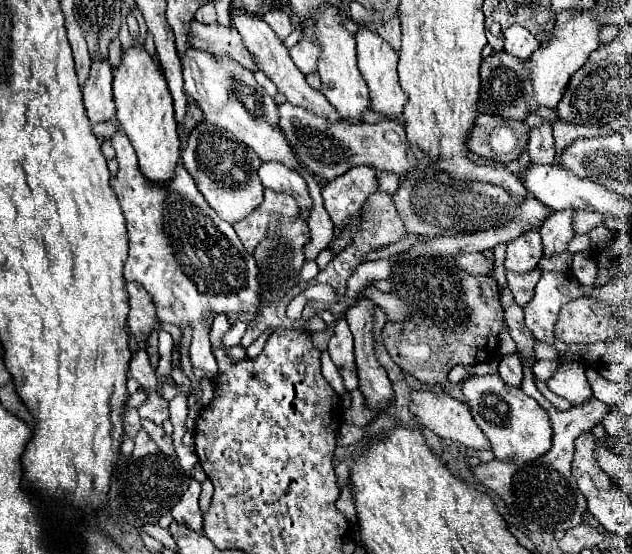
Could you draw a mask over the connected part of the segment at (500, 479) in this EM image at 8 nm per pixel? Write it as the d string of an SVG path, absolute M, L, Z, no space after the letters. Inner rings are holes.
M525 361L523 364L523 380L521 389L529 396L533 396L549 414L551 424L553 424L553 448L539 456L537 460L525 462L525 464L511 464L509 460L493 460L487 462L485 468L481 470L481 474L477 476L481 482L485 482L485 486L493 488L507 504L507 508L511 510L511 514L519 520L519 524L523 524L527 530L531 532L565 532L577 524L581 524L581 516L587 510L585 504L585 496L579 492L577 482L571 474L571 460L573 460L573 440L583 434L585 430L591 430L595 424L599 424L605 414L611 410L611 406L603 404L597 398L591 398L587 404L579 406L579 408L571 408L567 412L557 410L536 387L532 370Z

